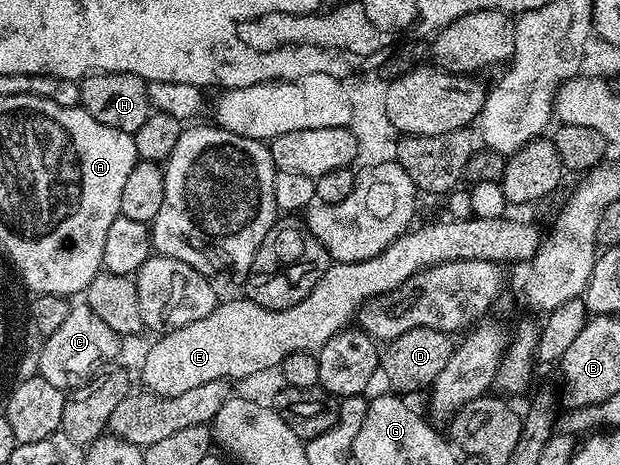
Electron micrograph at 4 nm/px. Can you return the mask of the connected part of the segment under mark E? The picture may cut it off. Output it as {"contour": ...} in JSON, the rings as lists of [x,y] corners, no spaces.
{"contour":[[[474,216],[467,218],[458,218],[456,220],[444,220],[445,222],[435,222],[427,226],[418,225],[416,228],[410,229],[404,234],[400,234],[394,242],[390,244],[383,252],[379,252],[371,260],[363,260],[362,262],[333,262],[329,270],[319,280],[319,284],[315,284],[315,288],[311,288],[311,292],[307,296],[303,296],[303,300],[299,300],[299,304],[295,304],[286,310],[268,310],[259,304],[255,304],[249,297],[240,296],[241,298],[233,298],[230,302],[225,300],[218,301],[217,306],[211,312],[211,316],[203,316],[203,320],[195,320],[195,324],[187,324],[183,328],[179,328],[170,334],[160,335],[156,339],[157,343],[150,348],[145,354],[145,359],[141,362],[141,382],[146,391],[150,395],[158,398],[170,398],[171,396],[179,396],[183,392],[187,392],[187,388],[199,388],[199,384],[211,384],[213,380],[234,380],[233,378],[249,378],[252,374],[261,374],[264,370],[280,367],[281,361],[288,354],[307,354],[316,352],[323,348],[323,344],[327,344],[327,340],[331,340],[331,336],[335,336],[340,330],[346,329],[350,325],[349,322],[358,317],[359,311],[365,303],[370,302],[373,298],[380,298],[383,294],[390,294],[392,290],[397,290],[405,281],[413,275],[418,274],[421,270],[427,270],[430,266],[438,266],[444,262],[466,262],[467,260],[487,260],[488,262],[500,262],[508,264],[508,262],[528,263],[537,251],[541,249],[543,234],[540,234],[535,227],[529,222],[521,222],[522,220],[510,220],[508,217],[495,219],[481,219]]]}

